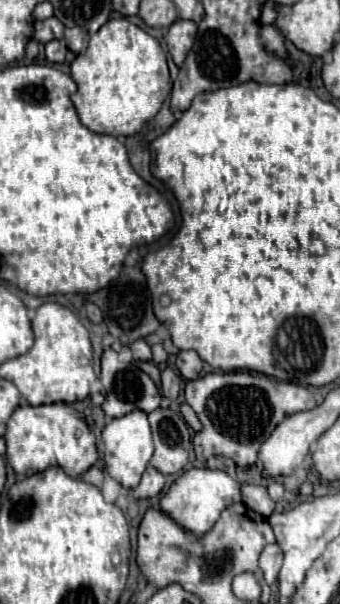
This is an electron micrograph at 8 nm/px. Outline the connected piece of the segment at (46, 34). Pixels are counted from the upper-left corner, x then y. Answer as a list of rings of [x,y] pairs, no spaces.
[[[55,16],[47,18],[47,20],[37,20],[35,22],[35,32],[33,32],[33,40],[35,42],[51,42],[51,40],[61,40],[65,32],[63,22],[59,22]]]

